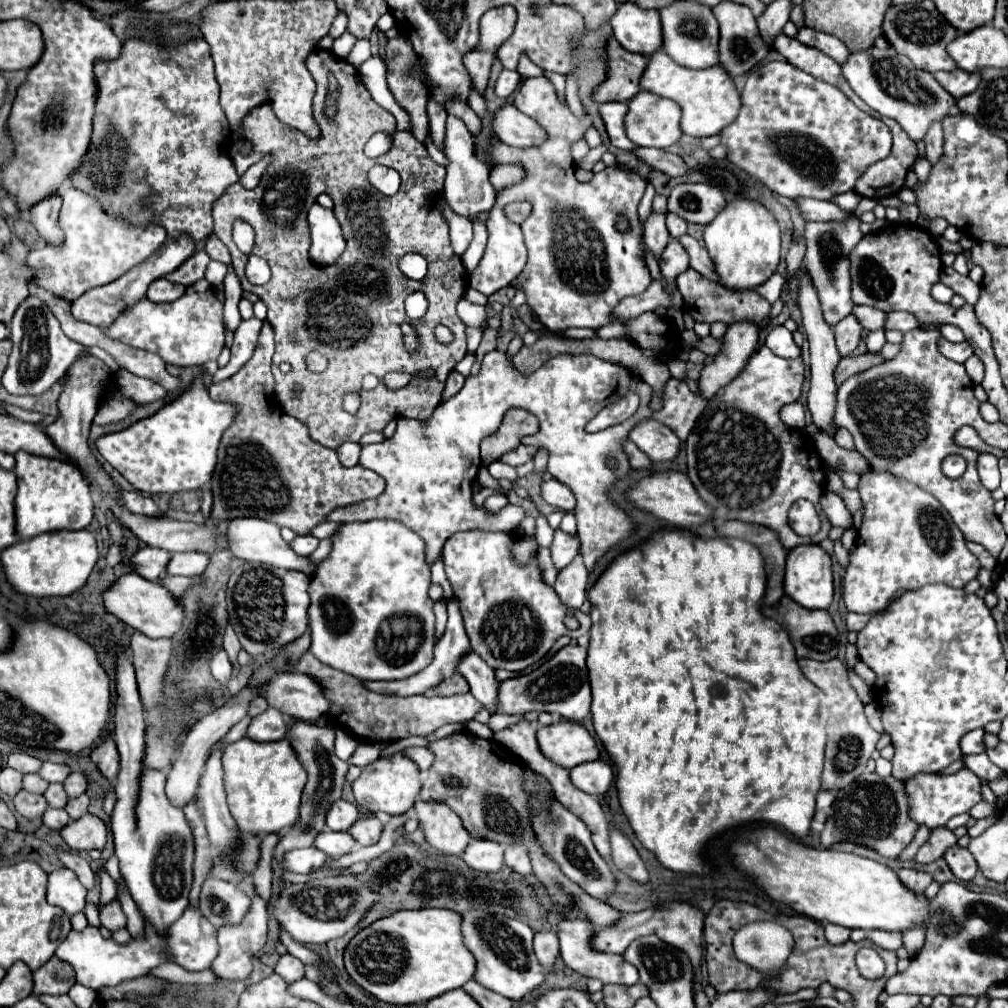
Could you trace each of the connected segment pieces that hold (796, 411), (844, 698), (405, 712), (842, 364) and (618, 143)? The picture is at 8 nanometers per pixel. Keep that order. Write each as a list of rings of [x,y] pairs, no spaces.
[[[799,401],[781,407],[779,417],[781,417],[783,423],[787,423],[793,429],[801,431],[805,429],[805,407]]]
[[[799,659],[799,667],[803,675],[815,683],[829,699],[831,715],[827,721],[827,749],[825,749],[825,769],[821,777],[821,787],[827,789],[827,785],[839,785],[845,787],[851,781],[855,781],[867,767],[867,761],[871,753],[877,747],[879,733],[867,723],[867,717],[863,713],[863,703],[857,697],[855,689],[851,687],[847,679],[847,665],[841,659],[831,661],[811,661],[811,659]]]
[[[309,651],[305,653],[305,657],[301,657],[301,661],[295,667],[291,667],[291,671],[301,671],[317,677],[323,683],[333,703],[333,711],[329,711],[329,719],[333,715],[333,723],[343,725],[345,729],[349,727],[349,731],[357,735],[361,741],[363,739],[397,741],[411,735],[429,735],[445,723],[463,723],[467,719],[473,719],[481,709],[485,709],[479,701],[475,701],[475,697],[471,697],[471,693],[461,693],[453,697],[431,697],[431,699],[423,695],[413,695],[413,697],[379,695],[365,689],[359,679],[347,677],[347,673],[339,673],[337,669],[331,669],[321,661],[315,661],[315,657]]]
[[[863,353],[863,355],[849,355],[849,357],[843,357],[841,361],[839,361],[839,365],[837,365],[837,371],[835,371],[835,379],[837,379],[837,385],[843,381],[843,379],[847,379],[847,377],[851,377],[851,375],[855,375],[855,373],[859,373],[859,371],[865,371],[865,369],[869,369],[869,367],[875,367],[875,365],[879,365],[879,363],[885,363],[887,359],[881,355],[881,353],[875,353],[875,355],[871,355],[871,353]]]
[[[611,103],[611,105],[599,105],[599,115],[601,115],[603,123],[605,123],[605,129],[607,129],[607,135],[609,135],[611,143],[615,147],[619,147],[619,149],[631,151],[637,145],[633,145],[627,139],[627,135],[625,135],[625,129],[623,129],[623,117],[625,117],[625,113],[627,113],[627,103],[623,103],[623,105],[615,105],[615,103]]]

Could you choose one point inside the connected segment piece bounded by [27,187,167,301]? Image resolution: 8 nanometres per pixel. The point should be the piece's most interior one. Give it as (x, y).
(99, 246)

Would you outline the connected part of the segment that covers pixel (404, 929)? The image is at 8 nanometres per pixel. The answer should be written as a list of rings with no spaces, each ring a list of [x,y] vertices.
[[[403,909],[383,919],[377,919],[369,927],[361,929],[345,947],[343,963],[349,977],[369,991],[373,997],[393,1005],[409,1005],[417,1001],[429,1001],[445,991],[463,987],[475,973],[475,959],[467,951],[461,939],[461,915],[449,909]]]

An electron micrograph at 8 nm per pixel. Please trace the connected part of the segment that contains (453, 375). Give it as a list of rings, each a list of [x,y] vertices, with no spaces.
[[[451,371],[447,377],[445,389],[442,395],[442,402],[454,396],[464,385],[465,377],[457,371]]]

